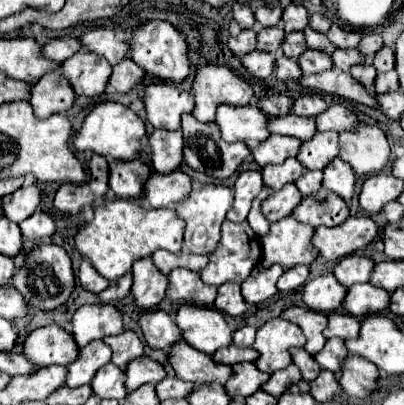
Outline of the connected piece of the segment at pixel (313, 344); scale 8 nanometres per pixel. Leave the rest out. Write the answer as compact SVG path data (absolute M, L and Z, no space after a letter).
M292 306L286 308L282 312L282 318L298 324L306 336L306 344L304 350L308 354L316 354L322 350L326 338L322 336L322 330L326 328L326 314L324 312L316 312L310 308L300 308L300 306Z

